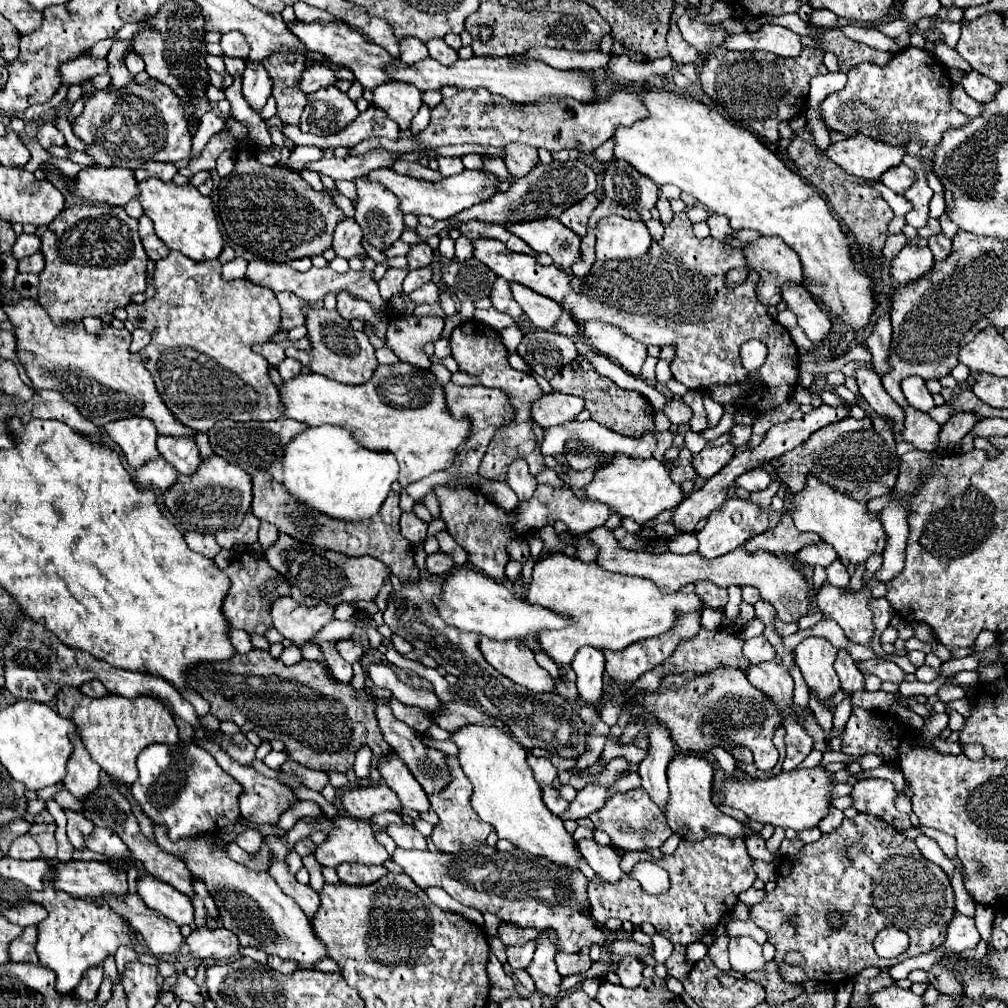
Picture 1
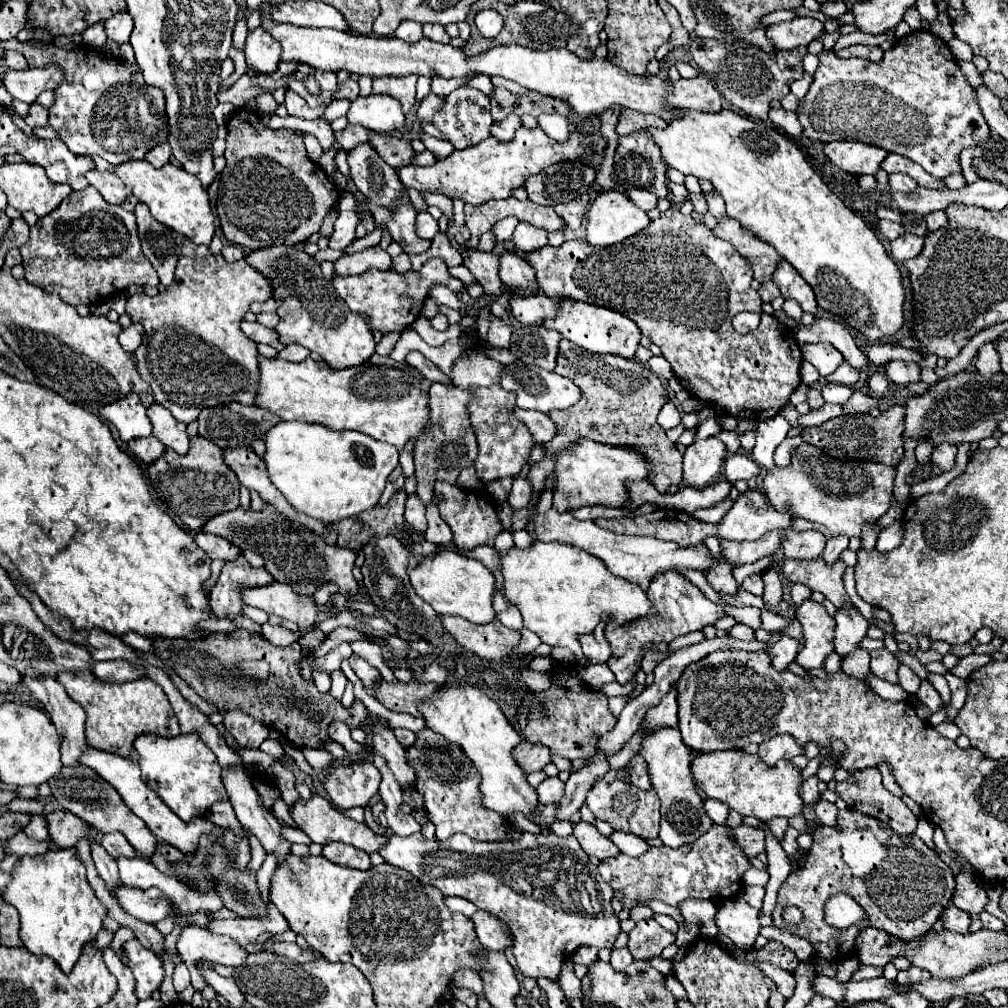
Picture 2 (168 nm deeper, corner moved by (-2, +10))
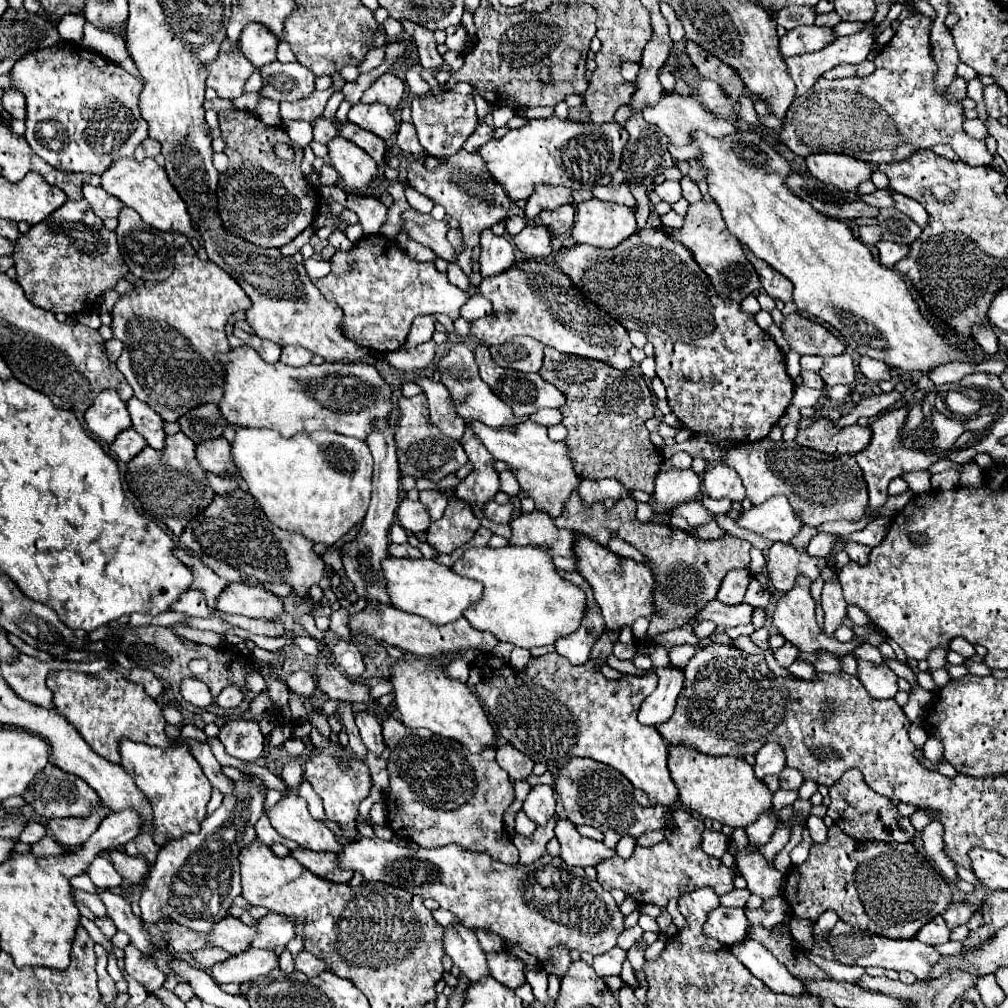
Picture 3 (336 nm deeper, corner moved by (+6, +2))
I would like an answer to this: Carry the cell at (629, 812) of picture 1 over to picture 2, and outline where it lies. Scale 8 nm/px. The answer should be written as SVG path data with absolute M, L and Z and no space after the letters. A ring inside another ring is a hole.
M624 767L622 769L610 769L604 777L596 779L592 789L586 793L586 805L594 813L596 819L610 823L616 831L632 833L632 835L642 837L642 839L658 837L660 801L658 801L654 789L642 791L636 785L632 785Z

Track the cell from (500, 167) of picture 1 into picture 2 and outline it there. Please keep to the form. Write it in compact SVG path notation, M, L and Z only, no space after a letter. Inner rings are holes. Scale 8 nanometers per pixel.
M460 87L452 91L446 99L444 105L434 113L432 125L442 131L446 141L454 145L454 149L466 149L470 145L478 145L480 139L490 137L490 125L492 125L492 115L490 115L490 99L472 87Z

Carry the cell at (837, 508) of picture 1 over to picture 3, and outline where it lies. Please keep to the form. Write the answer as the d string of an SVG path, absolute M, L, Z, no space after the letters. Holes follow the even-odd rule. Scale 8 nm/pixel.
M764 437L762 441L736 445L728 451L724 461L740 475L746 487L746 497L752 505L762 505L774 495L786 495L800 521L810 527L820 527L826 521L860 521L866 517L868 489L862 469L858 469L852 455L834 457L802 447L794 441L774 443L770 437Z

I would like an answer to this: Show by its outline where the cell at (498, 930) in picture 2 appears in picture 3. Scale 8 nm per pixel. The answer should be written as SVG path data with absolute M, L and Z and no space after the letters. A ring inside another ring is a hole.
M438 909L438 911L434 911L434 919L436 919L440 925L444 925L444 927L448 927L448 923L452 923L452 925L460 925L460 919L458 919L454 913L446 911L446 909Z

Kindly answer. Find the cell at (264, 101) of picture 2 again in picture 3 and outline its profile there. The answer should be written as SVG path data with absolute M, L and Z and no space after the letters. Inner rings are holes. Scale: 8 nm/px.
M226 39L222 43L218 59L208 65L206 85L214 87L218 97L236 99L244 93L244 85L252 71L254 67L250 65L250 61L240 53L238 47L230 47Z

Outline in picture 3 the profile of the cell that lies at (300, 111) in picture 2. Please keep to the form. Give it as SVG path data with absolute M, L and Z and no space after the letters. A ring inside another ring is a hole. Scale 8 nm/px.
M336 89L315 90L312 99L304 99L304 103L280 103L282 121L304 119L308 123L314 123L318 117L322 117L322 111L324 111L332 93L336 93Z

